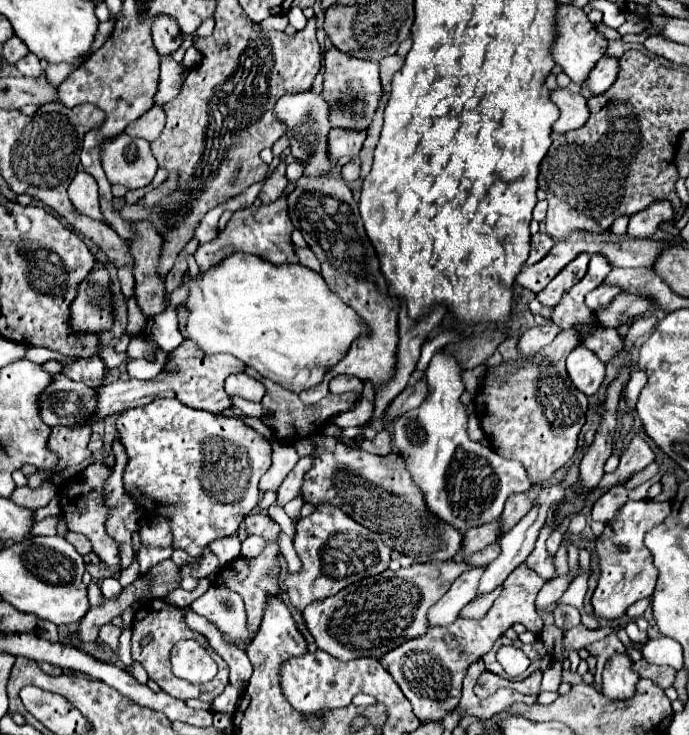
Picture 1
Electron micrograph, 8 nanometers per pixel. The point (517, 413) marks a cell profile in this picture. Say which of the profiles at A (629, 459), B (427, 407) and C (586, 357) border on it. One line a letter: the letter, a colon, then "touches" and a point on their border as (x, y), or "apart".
A: apart
B: touches (513, 459)
C: touches (568, 375)

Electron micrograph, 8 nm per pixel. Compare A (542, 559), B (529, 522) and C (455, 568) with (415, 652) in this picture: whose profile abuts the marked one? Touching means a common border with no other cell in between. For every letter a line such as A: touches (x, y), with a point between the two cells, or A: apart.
A: touches (534, 571)
B: touches (511, 572)
C: touches (403, 642)

